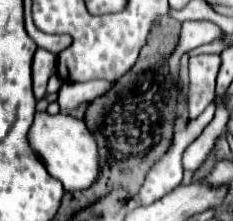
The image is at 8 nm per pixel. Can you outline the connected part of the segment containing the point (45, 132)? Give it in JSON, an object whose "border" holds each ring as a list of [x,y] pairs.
{"border":[[[36,113],[32,129],[30,129],[30,145],[34,153],[42,159],[48,173],[58,179],[66,191],[84,191],[90,189],[102,173],[100,167],[100,155],[98,145],[90,129],[84,121],[72,117],[72,115],[48,115],[48,113]]]}

